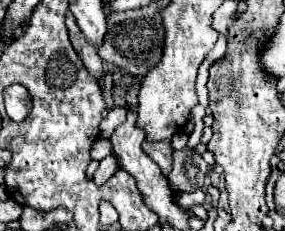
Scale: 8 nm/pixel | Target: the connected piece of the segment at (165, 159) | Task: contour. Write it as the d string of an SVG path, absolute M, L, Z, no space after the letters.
M161 141L161 143L143 142L143 150L161 167L163 175L169 175L171 167L173 167L173 147L171 141Z

